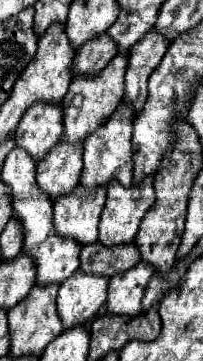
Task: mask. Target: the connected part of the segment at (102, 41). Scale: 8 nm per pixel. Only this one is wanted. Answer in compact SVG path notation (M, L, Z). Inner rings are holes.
M101 33L99 37L89 39L85 45L81 45L81 49L77 49L77 57L73 61L73 71L75 71L75 75L95 75L115 55L117 55L115 41L107 33Z

